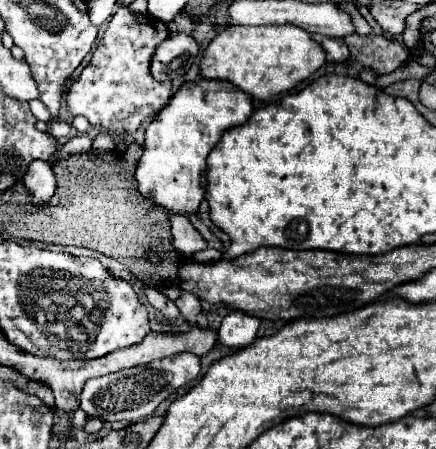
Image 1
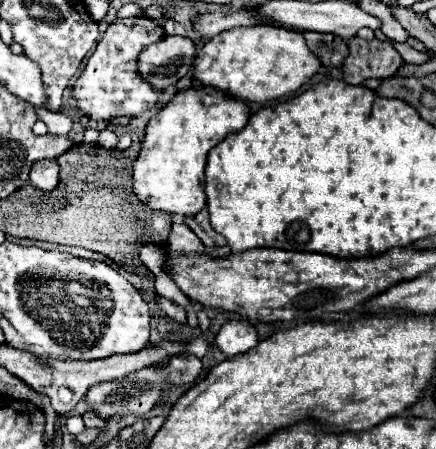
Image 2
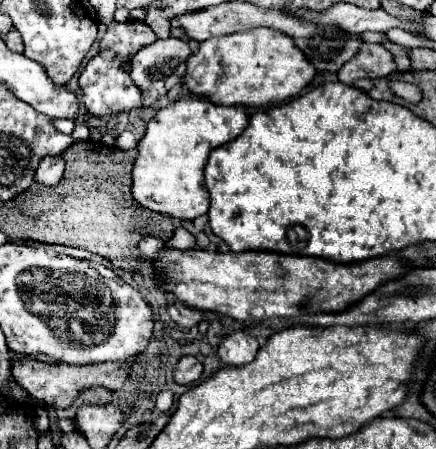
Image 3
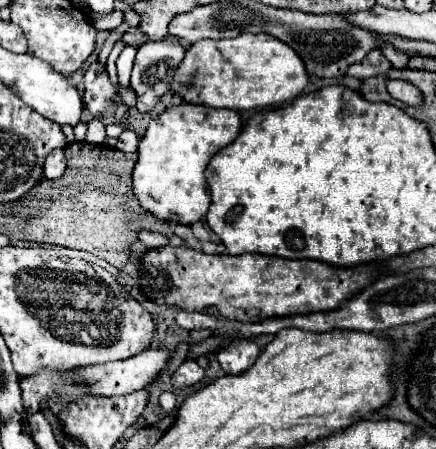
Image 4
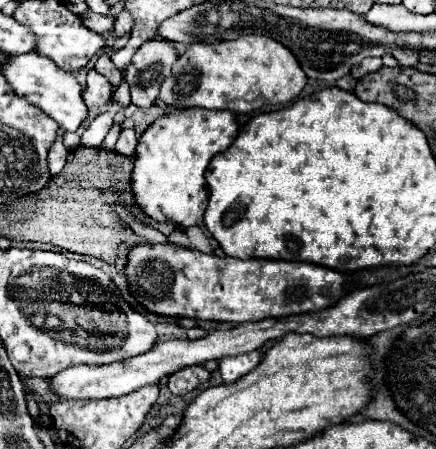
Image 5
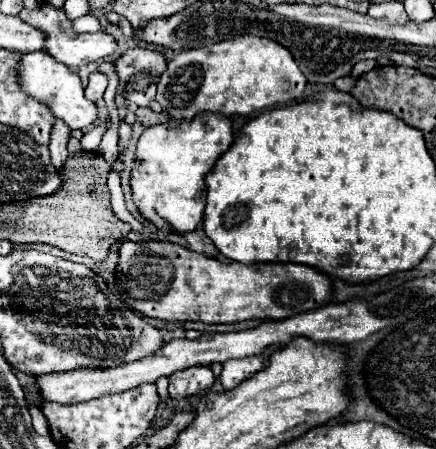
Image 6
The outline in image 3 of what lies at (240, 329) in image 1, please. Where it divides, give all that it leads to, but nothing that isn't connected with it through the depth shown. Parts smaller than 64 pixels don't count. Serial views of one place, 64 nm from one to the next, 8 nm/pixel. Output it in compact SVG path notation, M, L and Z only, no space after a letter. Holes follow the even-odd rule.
M236 330L220 340L218 356L228 366L242 366L254 360L256 350L258 350L258 340L246 330Z

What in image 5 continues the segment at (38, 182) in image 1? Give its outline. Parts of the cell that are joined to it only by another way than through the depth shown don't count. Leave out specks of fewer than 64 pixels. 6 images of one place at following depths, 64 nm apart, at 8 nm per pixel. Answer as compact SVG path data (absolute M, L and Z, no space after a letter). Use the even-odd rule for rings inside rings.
M62 136L56 140L56 144L50 148L50 152L48 152L48 170L50 170L50 174L52 176L56 176L56 174L60 174L62 172L62 168L64 168L64 164L66 164L66 154L68 154L68 150L66 150L66 146L62 144Z

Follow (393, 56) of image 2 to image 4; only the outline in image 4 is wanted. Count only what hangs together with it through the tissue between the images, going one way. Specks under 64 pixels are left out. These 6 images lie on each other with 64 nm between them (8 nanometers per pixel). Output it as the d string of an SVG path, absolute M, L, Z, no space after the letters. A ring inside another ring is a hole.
M374 48L366 54L366 58L362 62L356 62L356 64L348 66L344 76L366 80L366 78L378 76L378 74L386 74L390 68L392 68L392 64L386 60L386 56L378 48Z

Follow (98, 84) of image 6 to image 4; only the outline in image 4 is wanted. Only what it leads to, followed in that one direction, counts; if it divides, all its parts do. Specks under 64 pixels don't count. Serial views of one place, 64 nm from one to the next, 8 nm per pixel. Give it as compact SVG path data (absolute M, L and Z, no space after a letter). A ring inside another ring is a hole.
M96 60L84 72L84 96L82 96L84 106L94 116L102 116L108 112L108 104L116 106L116 98L120 98L128 108L134 108L138 100L132 88L122 88L118 84L112 84L106 66L102 66Z

